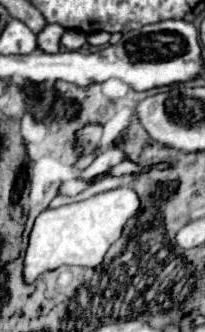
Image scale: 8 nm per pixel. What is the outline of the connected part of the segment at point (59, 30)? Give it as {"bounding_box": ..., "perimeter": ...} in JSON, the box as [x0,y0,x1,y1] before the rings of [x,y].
{"bounding_box":[36,24,64,54],"perimeter":[[[46,24],[42,28],[42,32],[36,34],[38,38],[38,48],[52,54],[52,52],[58,52],[60,50],[60,38],[64,34],[64,28],[58,26],[58,24]]]}

